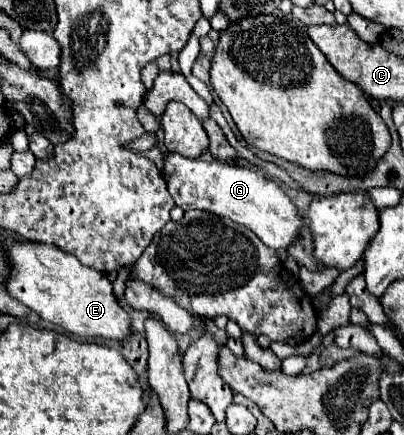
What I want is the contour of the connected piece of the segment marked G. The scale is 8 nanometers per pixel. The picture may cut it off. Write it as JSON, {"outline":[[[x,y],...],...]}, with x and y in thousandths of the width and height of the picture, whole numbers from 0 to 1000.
{"outline":[[[418,349],[408,359],[403,409],[413,418],[418,446],[443,478],[557,497],[597,520],[611,520],[641,543],[656,566],[676,575],[710,570],[725,552],[735,552],[740,524],[755,515],[750,497],[720,469],[715,451],[676,414],[661,414],[661,405],[636,400],[616,386],[582,382],[572,372],[468,368]]]}

